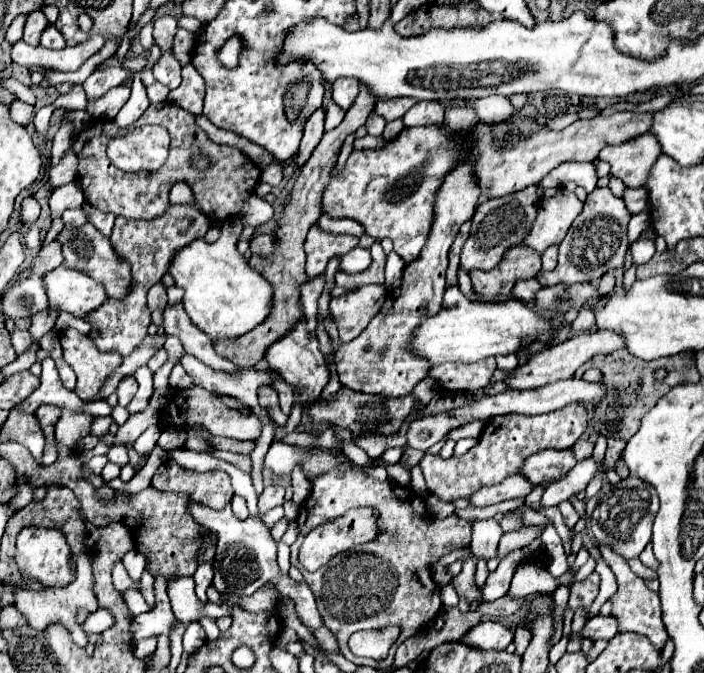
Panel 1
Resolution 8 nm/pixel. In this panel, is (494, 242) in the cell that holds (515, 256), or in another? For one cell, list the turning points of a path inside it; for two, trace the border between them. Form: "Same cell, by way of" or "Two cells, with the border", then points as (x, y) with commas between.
Two cells, with the border (470, 274), (470, 271), (475, 271), (476, 269), (491, 271), (500, 264), (506, 249), (521, 246)

